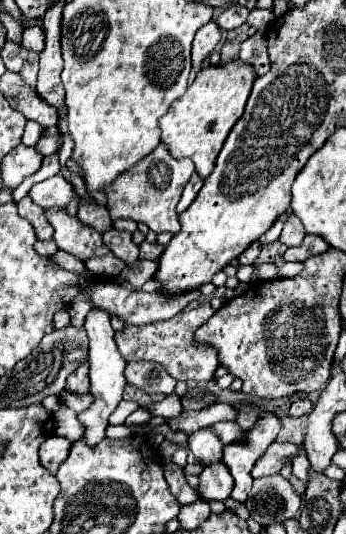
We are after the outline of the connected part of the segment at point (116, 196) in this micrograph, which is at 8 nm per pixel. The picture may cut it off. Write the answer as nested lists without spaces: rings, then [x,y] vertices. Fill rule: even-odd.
[[[159,143],[157,149],[149,153],[149,157],[141,159],[129,173],[123,173],[109,189],[105,189],[107,199],[109,199],[107,209],[111,213],[111,219],[113,221],[133,219],[137,223],[145,223],[155,233],[163,233],[163,231],[177,233],[181,225],[179,225],[175,207],[181,199],[183,187],[187,185],[193,173],[195,173],[193,161],[173,159],[169,151],[165,149],[165,145]]]

